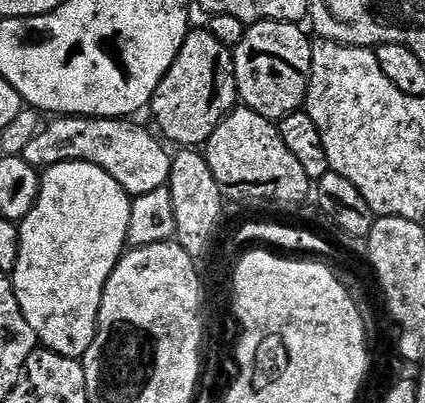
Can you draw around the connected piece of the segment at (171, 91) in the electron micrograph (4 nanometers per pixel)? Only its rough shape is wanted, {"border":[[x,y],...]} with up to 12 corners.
{"border":[[193,28],[151,111],[201,148],[238,102],[233,50]]}

